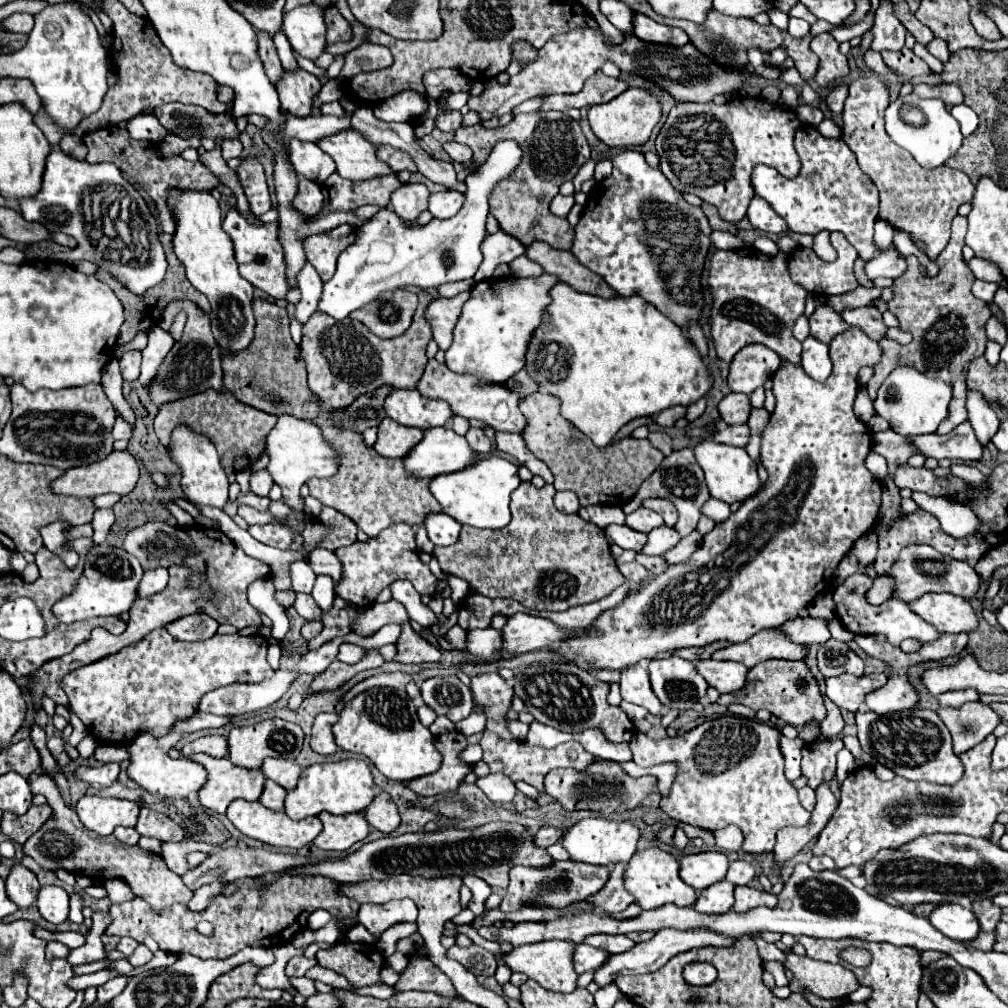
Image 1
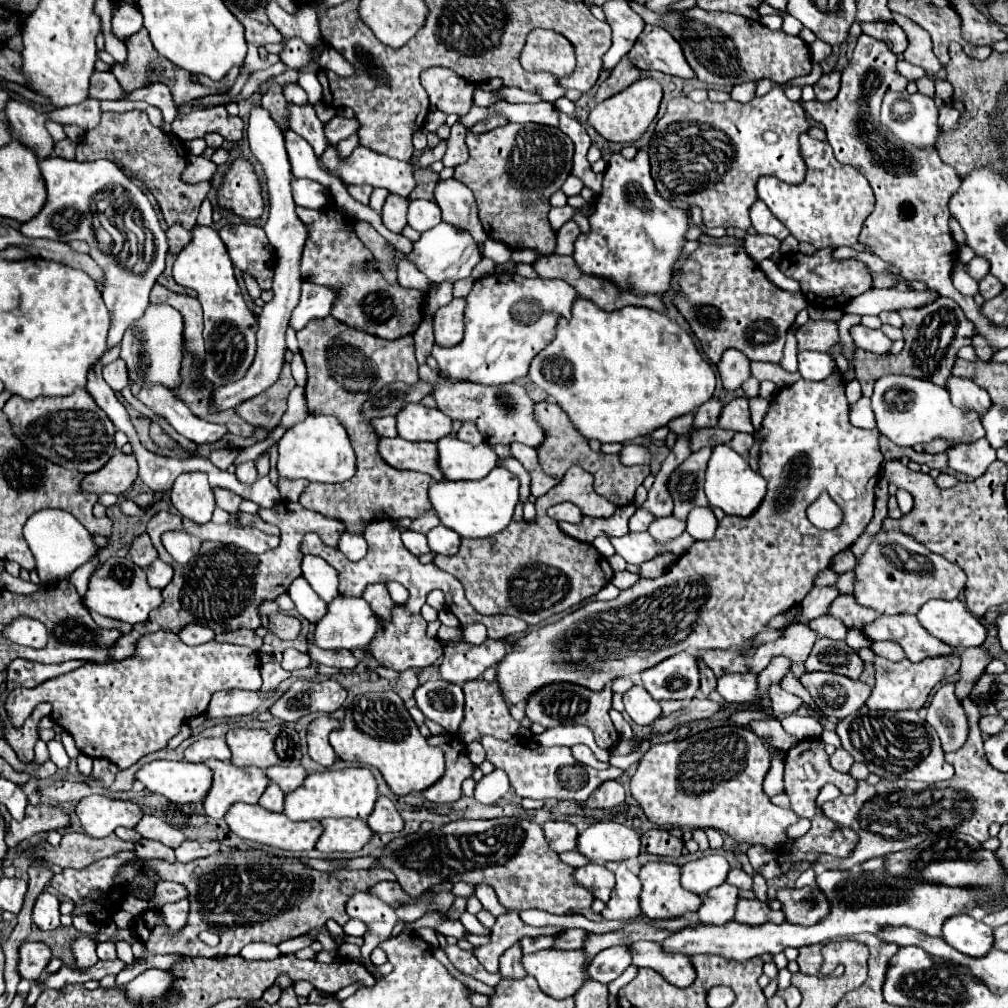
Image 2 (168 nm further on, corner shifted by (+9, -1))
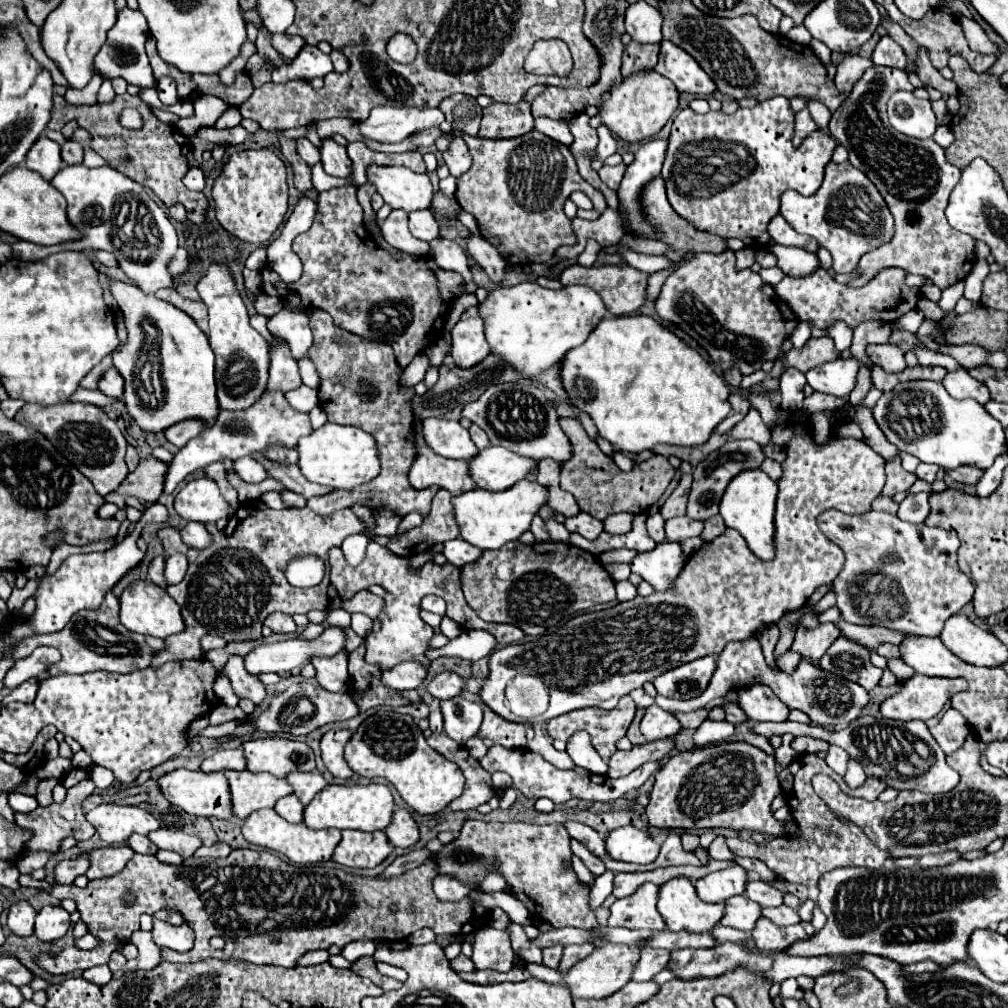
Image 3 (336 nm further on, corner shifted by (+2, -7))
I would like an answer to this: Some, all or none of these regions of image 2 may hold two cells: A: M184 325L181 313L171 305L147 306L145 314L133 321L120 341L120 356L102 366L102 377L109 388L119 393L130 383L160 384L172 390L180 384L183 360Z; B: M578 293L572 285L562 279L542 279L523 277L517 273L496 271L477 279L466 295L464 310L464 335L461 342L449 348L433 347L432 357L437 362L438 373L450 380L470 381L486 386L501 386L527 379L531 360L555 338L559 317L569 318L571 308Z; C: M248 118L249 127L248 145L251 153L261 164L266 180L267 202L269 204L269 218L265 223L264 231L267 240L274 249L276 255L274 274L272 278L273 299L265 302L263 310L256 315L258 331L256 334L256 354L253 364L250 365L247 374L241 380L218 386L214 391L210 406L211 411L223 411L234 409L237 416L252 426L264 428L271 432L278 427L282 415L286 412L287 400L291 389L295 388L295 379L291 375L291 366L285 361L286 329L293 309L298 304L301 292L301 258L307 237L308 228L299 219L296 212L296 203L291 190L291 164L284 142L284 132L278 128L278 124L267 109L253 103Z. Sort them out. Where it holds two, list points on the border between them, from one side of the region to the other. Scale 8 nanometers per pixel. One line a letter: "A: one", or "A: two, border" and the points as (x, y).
A: two, border (119, 358), (124, 361), (128, 372), (128, 379), (131, 382)
B: one
C: two, border (284, 360), (280, 373), (274, 382), (262, 392), (241, 401), (233, 408)

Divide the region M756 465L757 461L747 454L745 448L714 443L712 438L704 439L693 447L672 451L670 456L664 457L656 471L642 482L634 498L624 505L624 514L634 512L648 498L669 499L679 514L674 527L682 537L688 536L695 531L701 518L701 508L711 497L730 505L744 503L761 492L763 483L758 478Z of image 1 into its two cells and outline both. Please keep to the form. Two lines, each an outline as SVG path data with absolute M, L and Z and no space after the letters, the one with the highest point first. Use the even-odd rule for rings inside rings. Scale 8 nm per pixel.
M709 438L695 444L693 451L696 461L702 467L708 491L712 498L730 505L735 502L744 503L744 501L761 492L763 483L760 482L756 471L757 461L747 454L745 448L714 443L713 439Z
M693 447L672 451L670 456L664 457L662 464L659 465L656 471L642 482L634 498L631 498L630 502L624 505L624 514L628 515L637 510L640 507L640 503L648 498L666 498L674 503L679 514L677 524L674 527L682 537L688 536L692 531L695 531L696 525L701 518L701 508L711 496L702 467L696 461Z

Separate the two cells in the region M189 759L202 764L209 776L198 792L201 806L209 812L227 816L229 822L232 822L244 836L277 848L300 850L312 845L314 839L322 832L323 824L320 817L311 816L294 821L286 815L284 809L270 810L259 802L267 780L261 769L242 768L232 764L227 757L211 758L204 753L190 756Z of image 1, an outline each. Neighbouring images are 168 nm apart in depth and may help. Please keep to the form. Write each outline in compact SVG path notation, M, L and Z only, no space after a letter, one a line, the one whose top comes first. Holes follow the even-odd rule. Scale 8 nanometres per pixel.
M204 753L190 756L189 759L202 764L208 773L209 779L198 792L201 806L207 811L225 815L228 805L236 799L244 799L250 802L259 801L267 780L261 769L242 768L232 764L227 757L211 758Z
M236 799L228 805L225 817L232 822L236 829L244 836L258 840L264 844L277 848L300 850L301 848L312 845L315 838L323 830L320 817L311 816L302 820L294 821L286 815L285 810L270 810L259 801L246 801Z

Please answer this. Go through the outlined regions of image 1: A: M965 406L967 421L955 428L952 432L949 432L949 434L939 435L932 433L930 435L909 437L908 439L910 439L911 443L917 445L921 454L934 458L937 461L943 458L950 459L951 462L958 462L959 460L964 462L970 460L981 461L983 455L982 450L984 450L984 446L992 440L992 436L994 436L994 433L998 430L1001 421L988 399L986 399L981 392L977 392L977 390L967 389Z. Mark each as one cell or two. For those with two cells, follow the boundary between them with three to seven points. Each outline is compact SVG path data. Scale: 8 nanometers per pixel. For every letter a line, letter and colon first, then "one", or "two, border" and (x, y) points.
A: two, border (968, 420), (976, 438), (985, 445)

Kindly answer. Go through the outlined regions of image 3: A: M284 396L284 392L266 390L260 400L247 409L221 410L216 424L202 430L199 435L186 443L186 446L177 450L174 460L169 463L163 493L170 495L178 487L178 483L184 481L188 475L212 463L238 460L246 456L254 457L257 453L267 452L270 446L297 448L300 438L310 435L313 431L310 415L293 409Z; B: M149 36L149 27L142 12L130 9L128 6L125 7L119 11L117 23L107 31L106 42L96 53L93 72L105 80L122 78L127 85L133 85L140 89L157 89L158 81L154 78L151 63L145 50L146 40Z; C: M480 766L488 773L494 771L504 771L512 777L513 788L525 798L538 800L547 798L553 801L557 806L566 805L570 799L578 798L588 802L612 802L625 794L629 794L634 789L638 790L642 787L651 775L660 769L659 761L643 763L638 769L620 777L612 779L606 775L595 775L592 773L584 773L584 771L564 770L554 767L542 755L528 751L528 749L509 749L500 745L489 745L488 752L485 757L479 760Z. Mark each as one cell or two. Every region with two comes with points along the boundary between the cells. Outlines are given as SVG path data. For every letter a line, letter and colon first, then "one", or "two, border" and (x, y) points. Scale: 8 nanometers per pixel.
A: one
B: one
C: one

